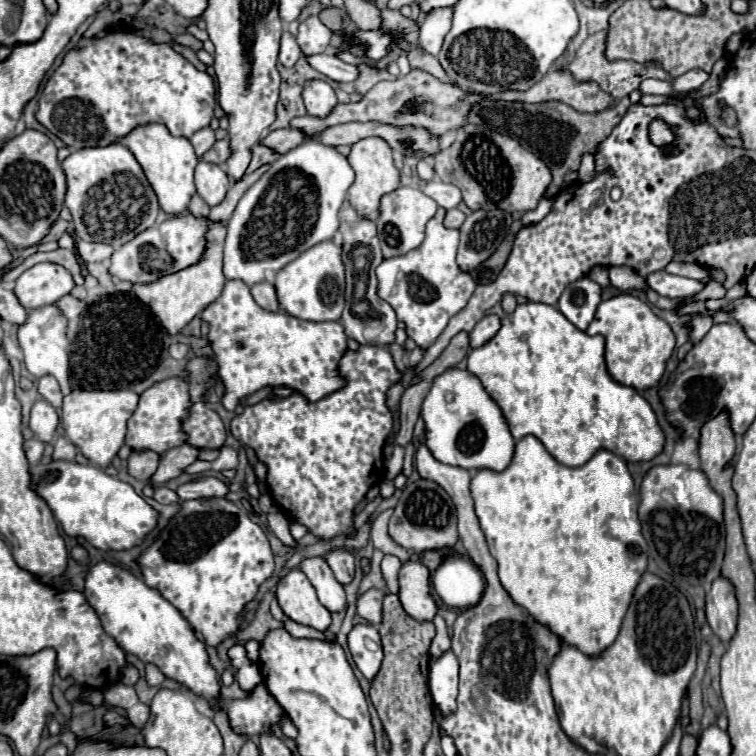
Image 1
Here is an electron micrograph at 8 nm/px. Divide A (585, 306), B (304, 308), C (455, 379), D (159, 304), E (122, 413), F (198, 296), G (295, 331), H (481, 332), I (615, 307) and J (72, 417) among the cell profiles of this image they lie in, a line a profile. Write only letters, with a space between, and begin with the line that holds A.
A
B
C
D F
E J
G
H
I

